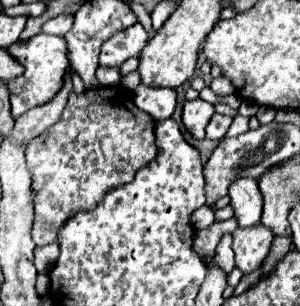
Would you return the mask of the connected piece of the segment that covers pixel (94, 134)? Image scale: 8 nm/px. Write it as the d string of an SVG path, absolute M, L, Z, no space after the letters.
M122 85L100 87L96 91L94 89L84 91L82 95L72 93L60 117L60 123L56 123L56 127L52 127L48 135L34 139L26 151L26 161L28 161L28 169L32 171L34 191L36 191L36 199L34 199L36 217L32 229L34 243L42 247L56 241L56 231L60 229L60 223L64 223L64 219L70 219L72 215L76 215L76 211L96 207L104 191L130 183L134 173L146 163L150 163L156 157L156 153L158 147L154 137L154 119L134 105L134 95L130 91L126 93Z

